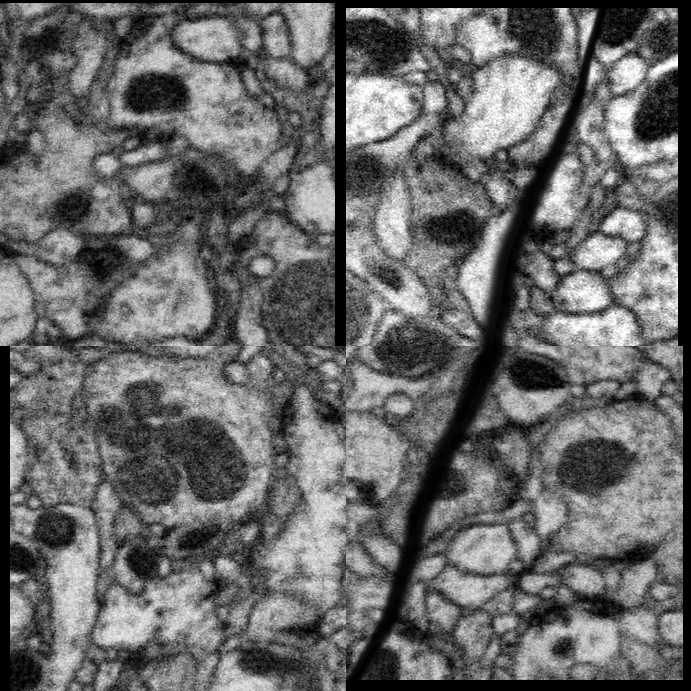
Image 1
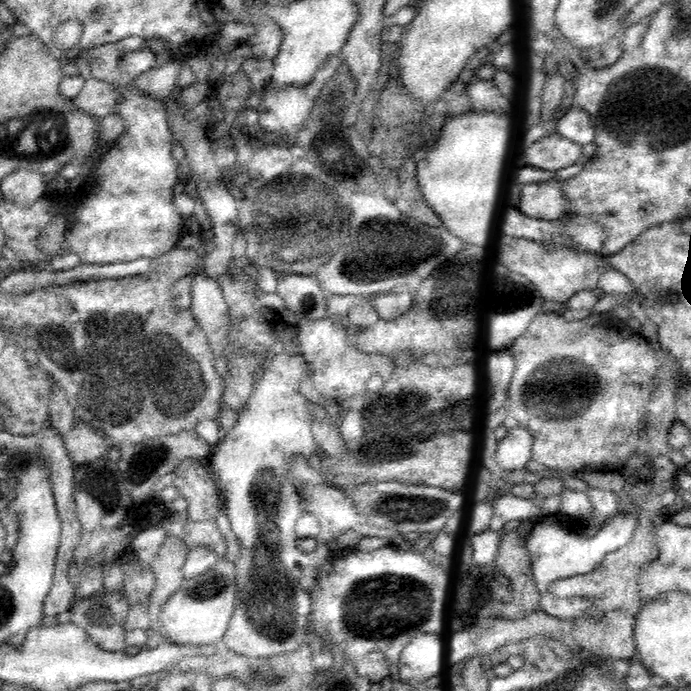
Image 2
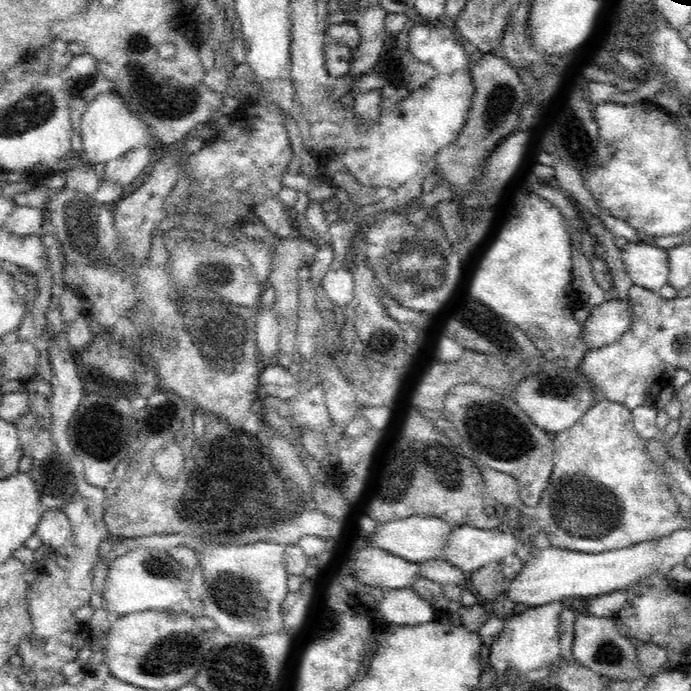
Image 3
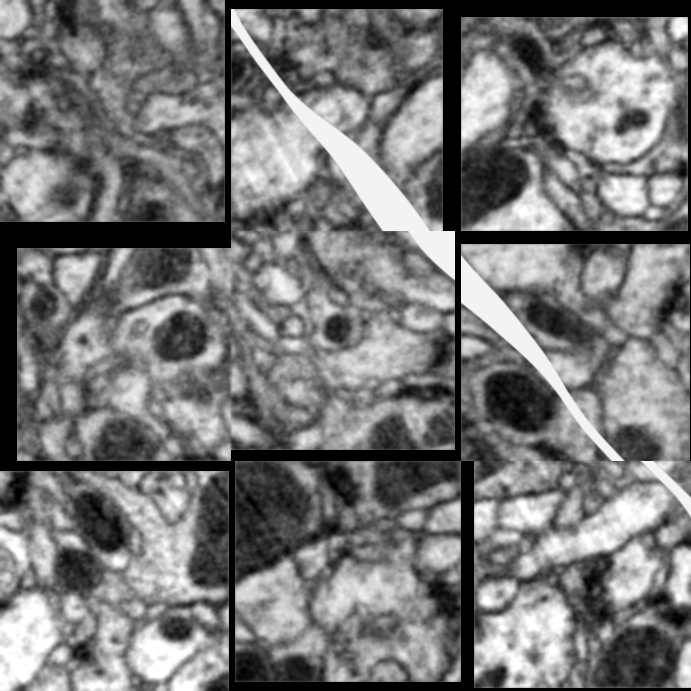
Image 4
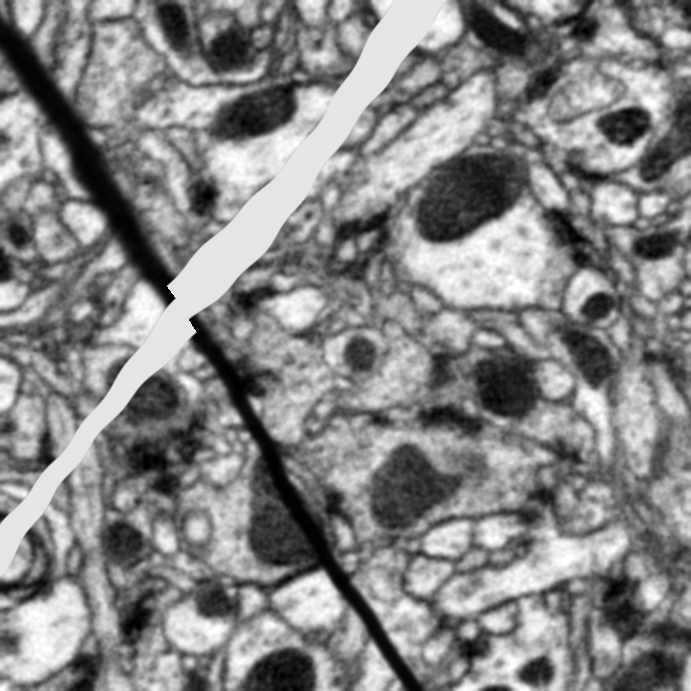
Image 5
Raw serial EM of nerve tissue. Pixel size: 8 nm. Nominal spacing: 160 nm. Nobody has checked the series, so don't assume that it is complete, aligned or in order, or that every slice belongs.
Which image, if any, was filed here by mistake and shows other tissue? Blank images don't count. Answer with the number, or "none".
none

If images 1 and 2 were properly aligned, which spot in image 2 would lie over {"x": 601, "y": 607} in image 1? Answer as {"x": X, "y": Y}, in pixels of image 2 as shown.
{"x": 580, "y": 525}

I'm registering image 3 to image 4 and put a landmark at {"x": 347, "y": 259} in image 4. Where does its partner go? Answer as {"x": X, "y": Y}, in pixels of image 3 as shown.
{"x": 414, "y": 280}

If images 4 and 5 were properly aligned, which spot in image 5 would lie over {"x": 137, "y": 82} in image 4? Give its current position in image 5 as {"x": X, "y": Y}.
{"x": 122, "y": 86}

